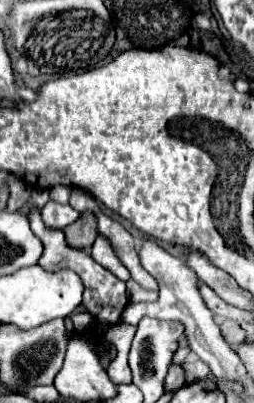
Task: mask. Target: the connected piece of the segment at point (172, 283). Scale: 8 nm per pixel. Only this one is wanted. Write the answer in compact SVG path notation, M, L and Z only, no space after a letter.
M146 238L142 240L140 248L138 248L138 256L142 266L158 280L160 284L160 300L156 302L140 302L128 303L124 308L122 320L136 326L140 322L142 316L152 316L152 318L160 318L160 320L180 320L186 326L186 338L190 342L190 350L194 350L198 354L200 360L204 360L212 374L216 378L238 378L238 354L234 354L234 350L224 342L220 328L214 320L214 314L206 308L200 292L198 292L198 278L196 274L186 266L184 260L168 254L164 248L160 248L154 240Z

